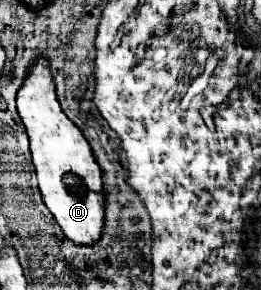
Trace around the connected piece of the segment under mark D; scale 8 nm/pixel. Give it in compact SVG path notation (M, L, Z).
M39 58L29 68L29 76L17 94L17 110L31 140L33 166L45 206L71 242L97 244L105 228L103 172L83 132L63 114L45 58Z

